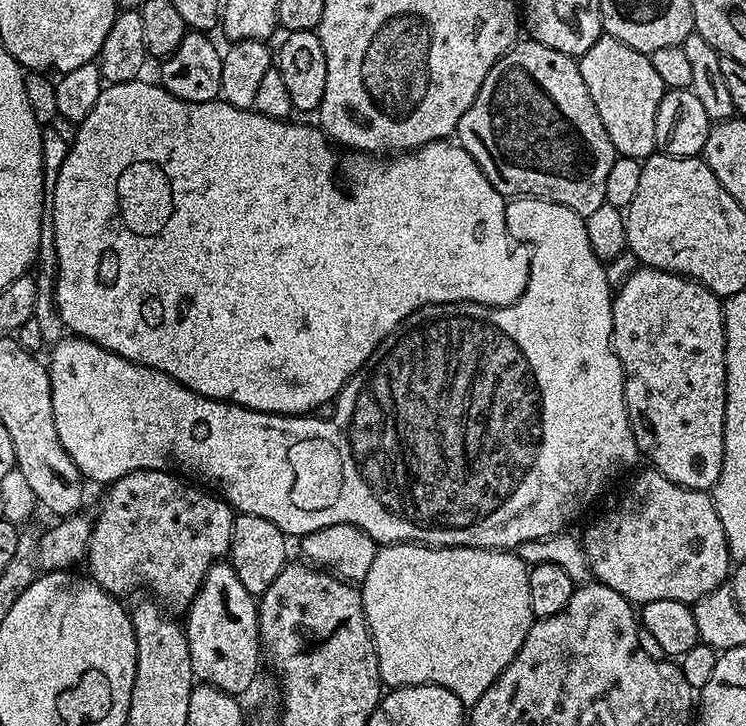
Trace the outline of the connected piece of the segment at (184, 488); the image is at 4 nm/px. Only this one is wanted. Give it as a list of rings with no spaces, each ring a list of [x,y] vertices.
[[[158,470],[126,474],[107,485],[105,492],[92,520],[87,575],[111,596],[120,598],[131,588],[149,588],[169,613],[187,613],[210,566],[229,555],[232,505],[179,475]]]

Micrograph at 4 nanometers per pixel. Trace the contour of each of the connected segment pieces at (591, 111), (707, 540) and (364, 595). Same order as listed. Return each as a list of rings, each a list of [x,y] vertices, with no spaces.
[[[531,38],[521,39],[512,45],[506,54],[490,66],[490,74],[486,74],[486,82],[482,82],[482,90],[478,90],[478,98],[470,102],[470,110],[462,114],[454,133],[455,139],[478,162],[482,174],[498,190],[501,197],[515,198],[518,196],[539,196],[542,200],[552,200],[556,204],[561,204],[567,208],[573,208],[579,216],[589,217],[602,206],[606,198],[606,174],[610,174],[610,166],[614,166],[617,155],[614,146],[610,142],[610,134],[606,134],[606,126],[602,126],[602,118],[598,118],[598,110],[594,106],[594,98],[590,98],[590,90],[586,90],[586,82],[582,82],[582,70],[579,63],[573,57],[562,54],[558,50],[550,50],[550,46],[542,46]]]
[[[647,471],[638,473],[625,490],[624,497],[585,530],[582,543],[588,567],[599,583],[610,586],[610,590],[618,590],[618,594],[632,601],[633,605],[643,606],[670,598],[670,602],[695,606],[714,590],[725,587],[730,576],[728,539],[722,530],[722,518],[718,518],[716,504],[708,492],[678,486],[661,472]]]
[[[385,544],[377,551],[374,563],[371,564],[366,578],[362,581],[360,597],[364,603],[364,613],[372,641],[378,654],[378,670],[381,685],[389,689],[433,684],[453,692],[466,706],[474,705],[486,690],[510,666],[512,659],[522,650],[526,634],[532,628],[534,617],[530,610],[530,582],[528,581],[529,565],[523,564],[512,550],[499,548],[430,548],[427,544]]]

